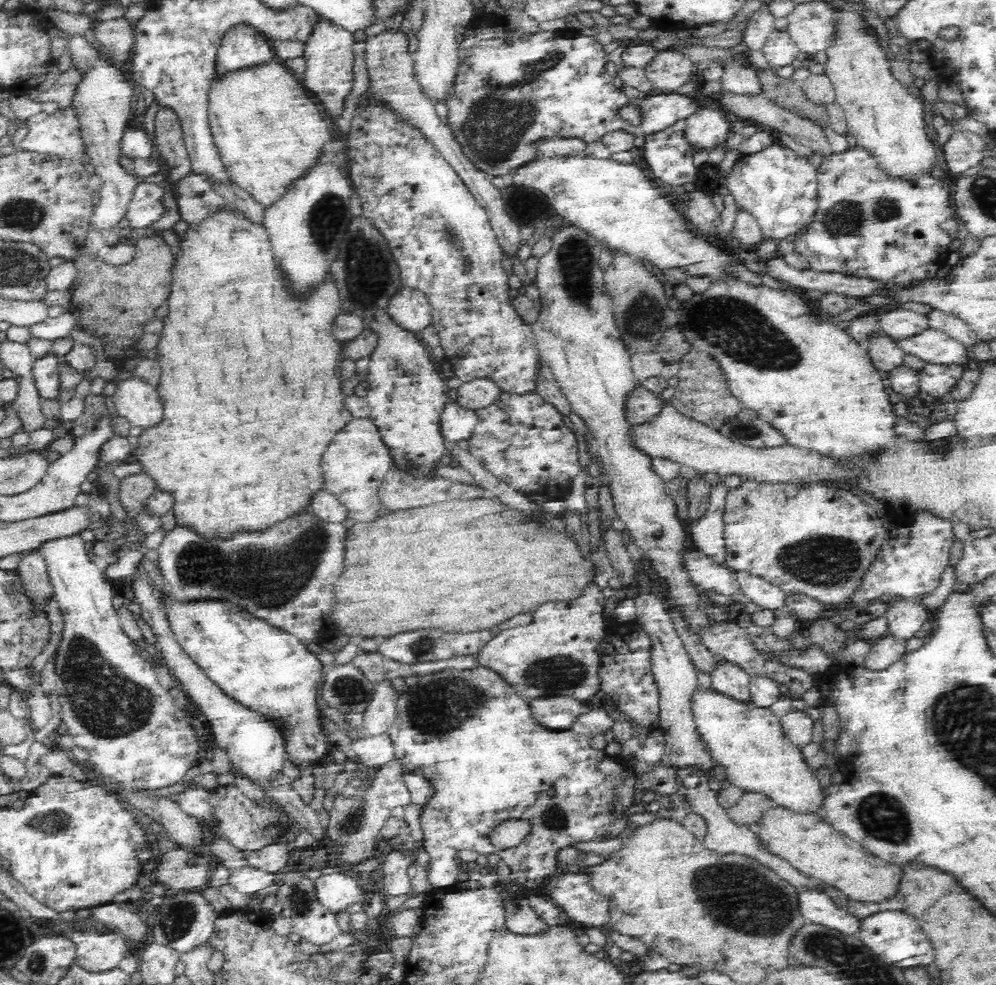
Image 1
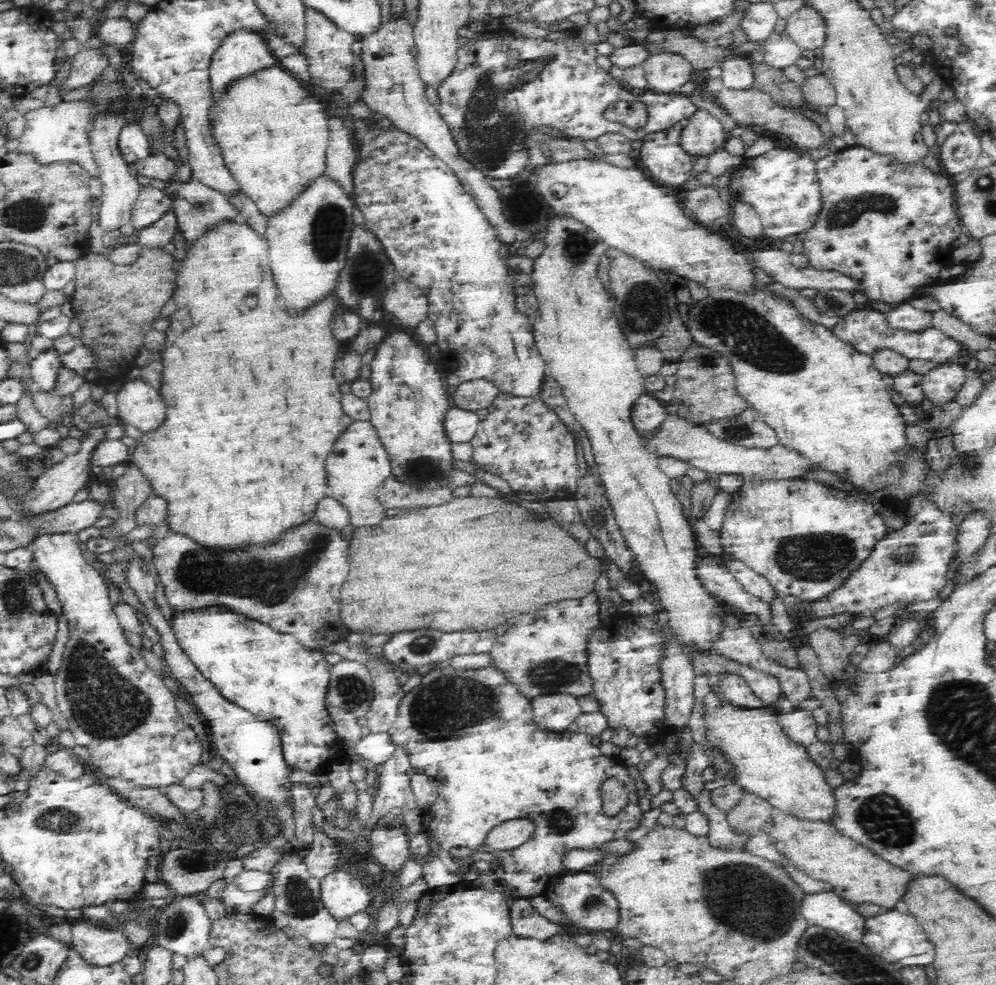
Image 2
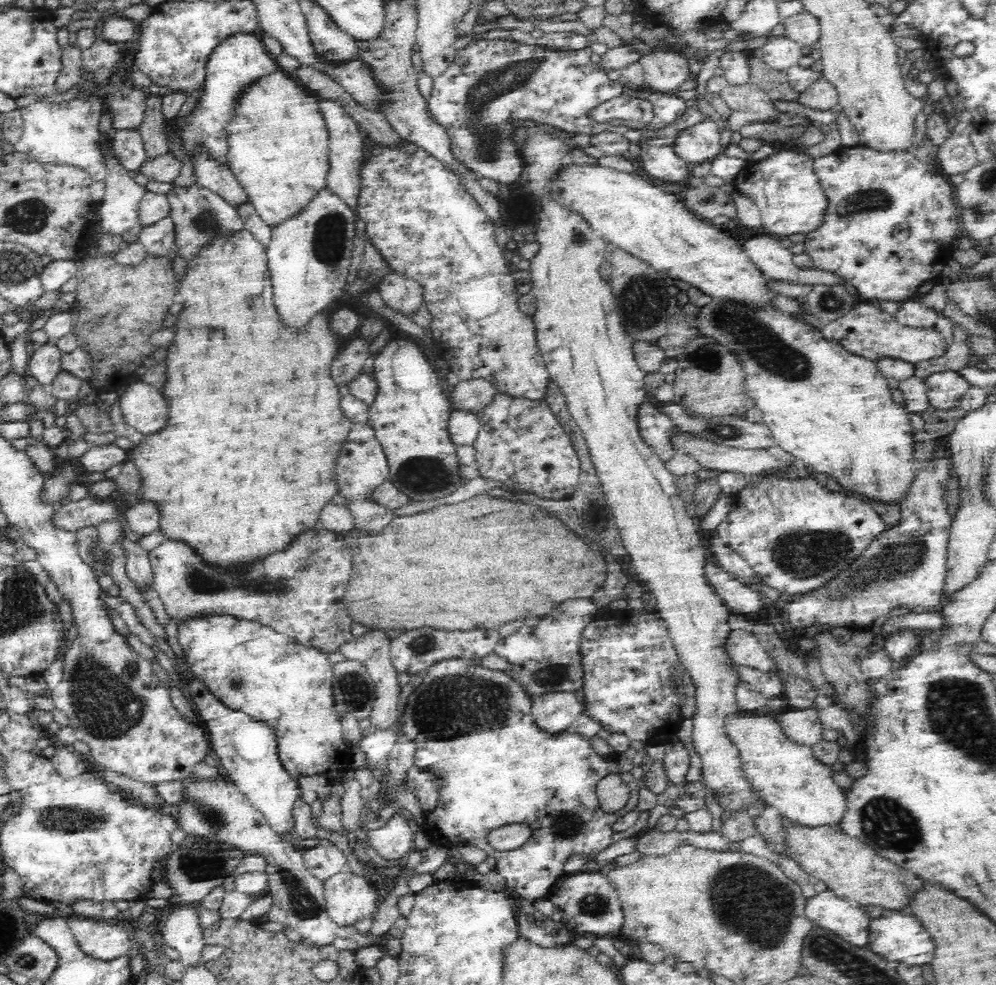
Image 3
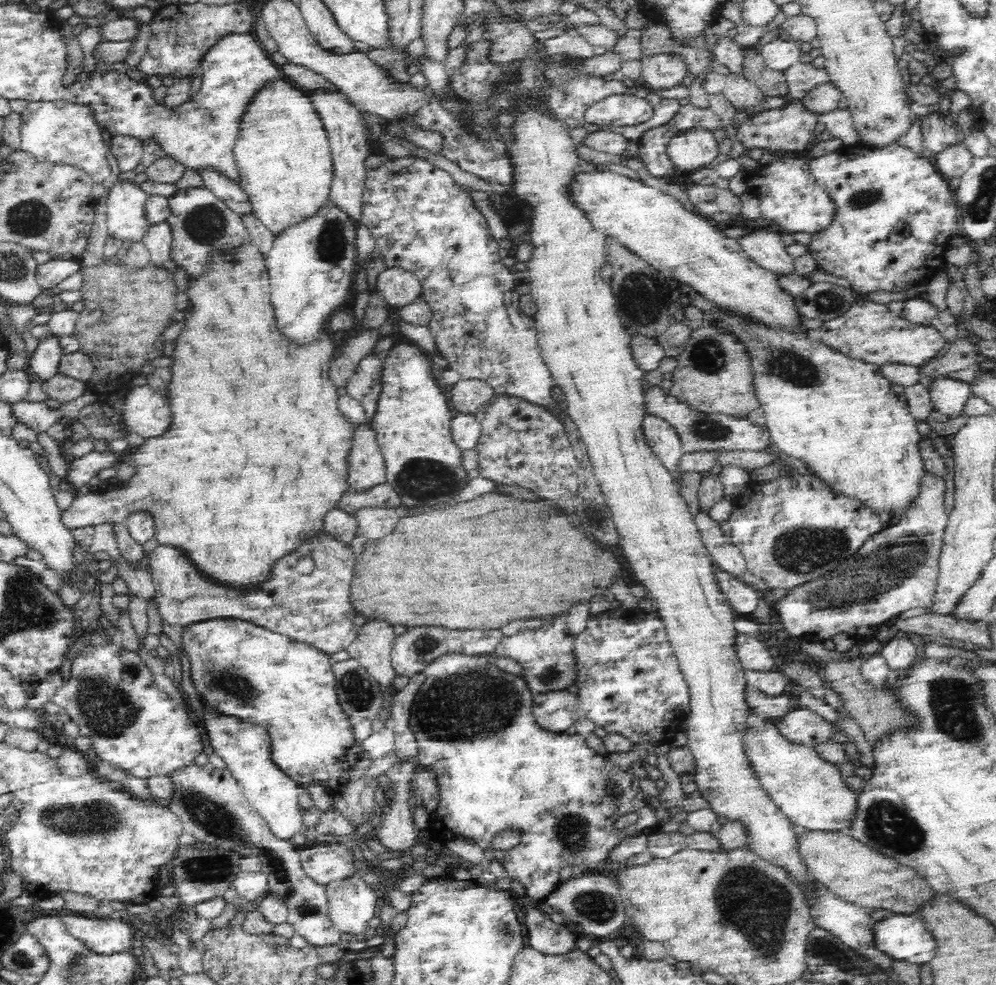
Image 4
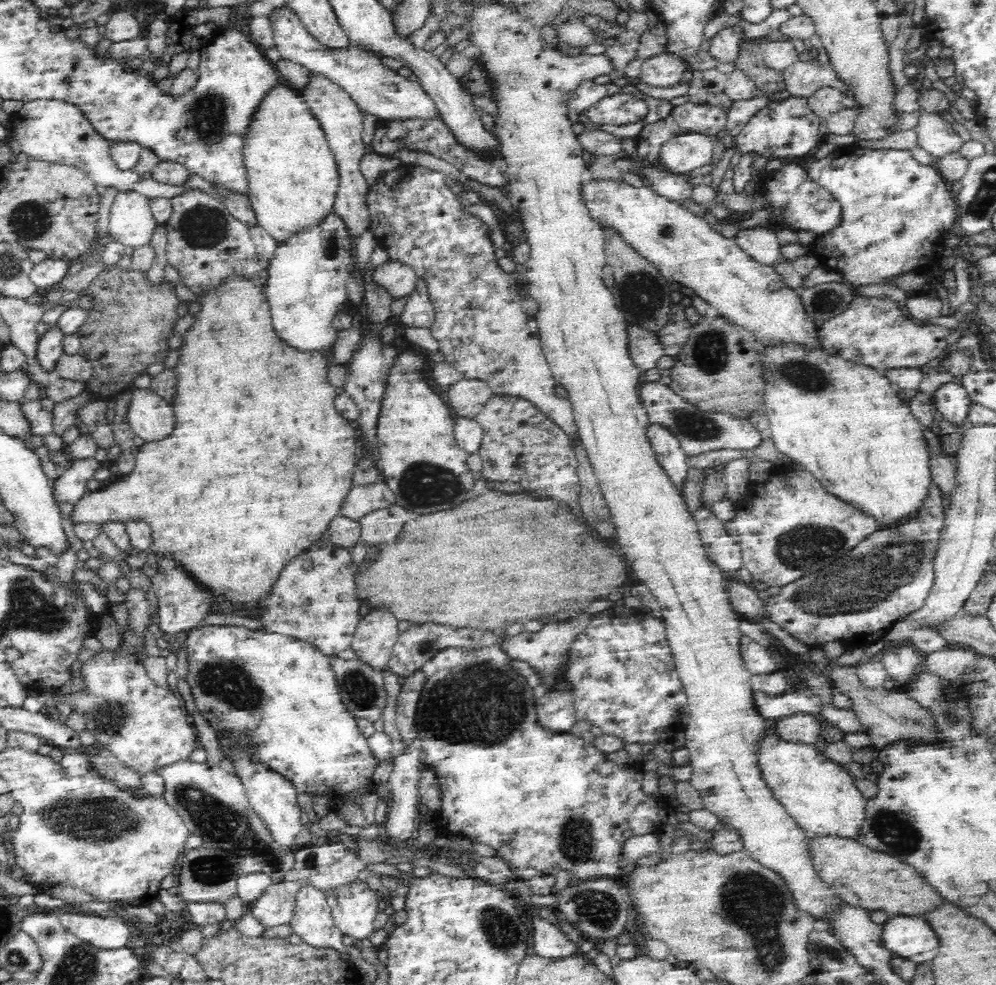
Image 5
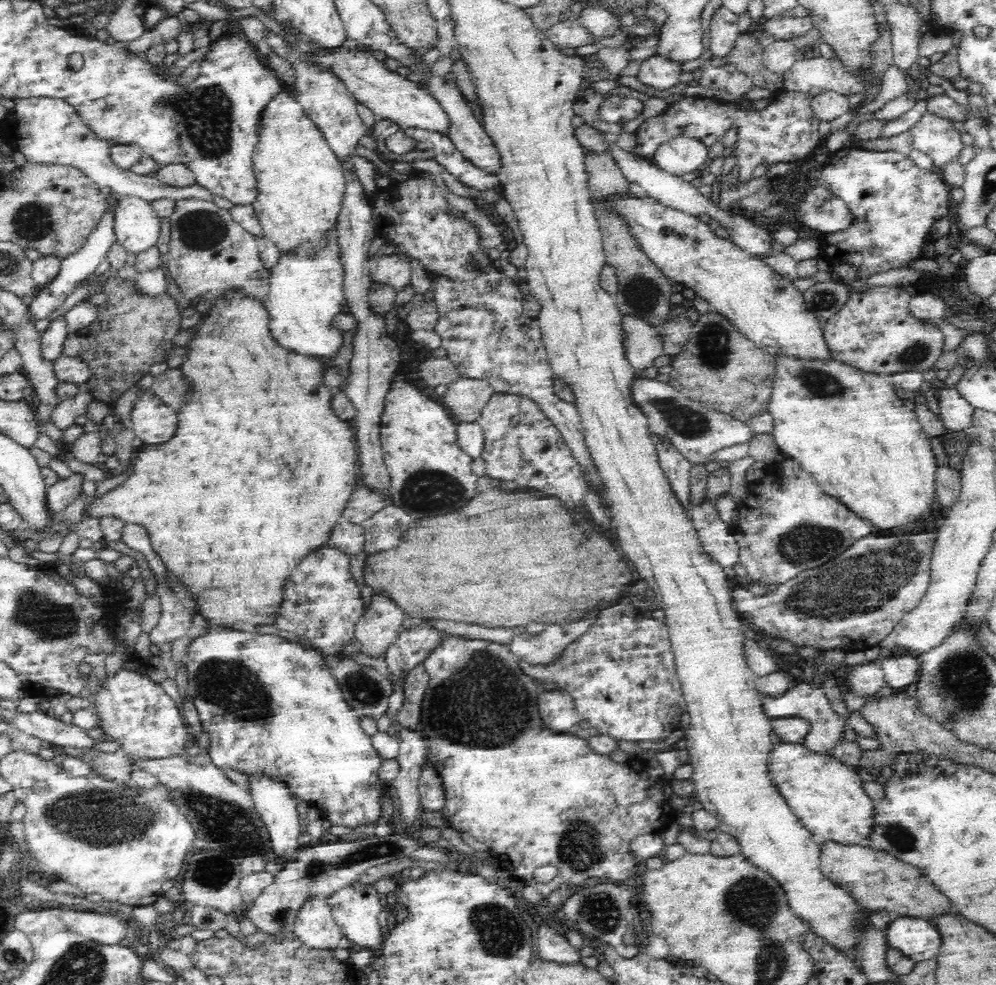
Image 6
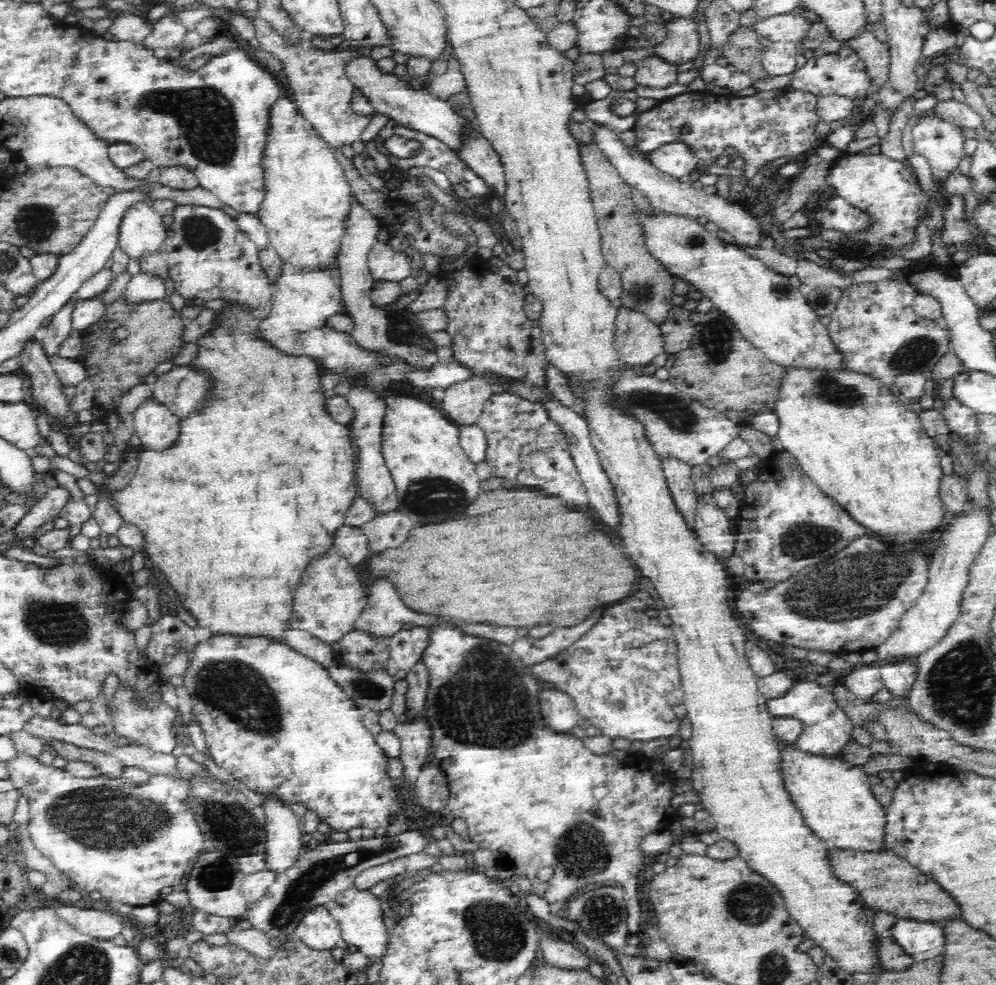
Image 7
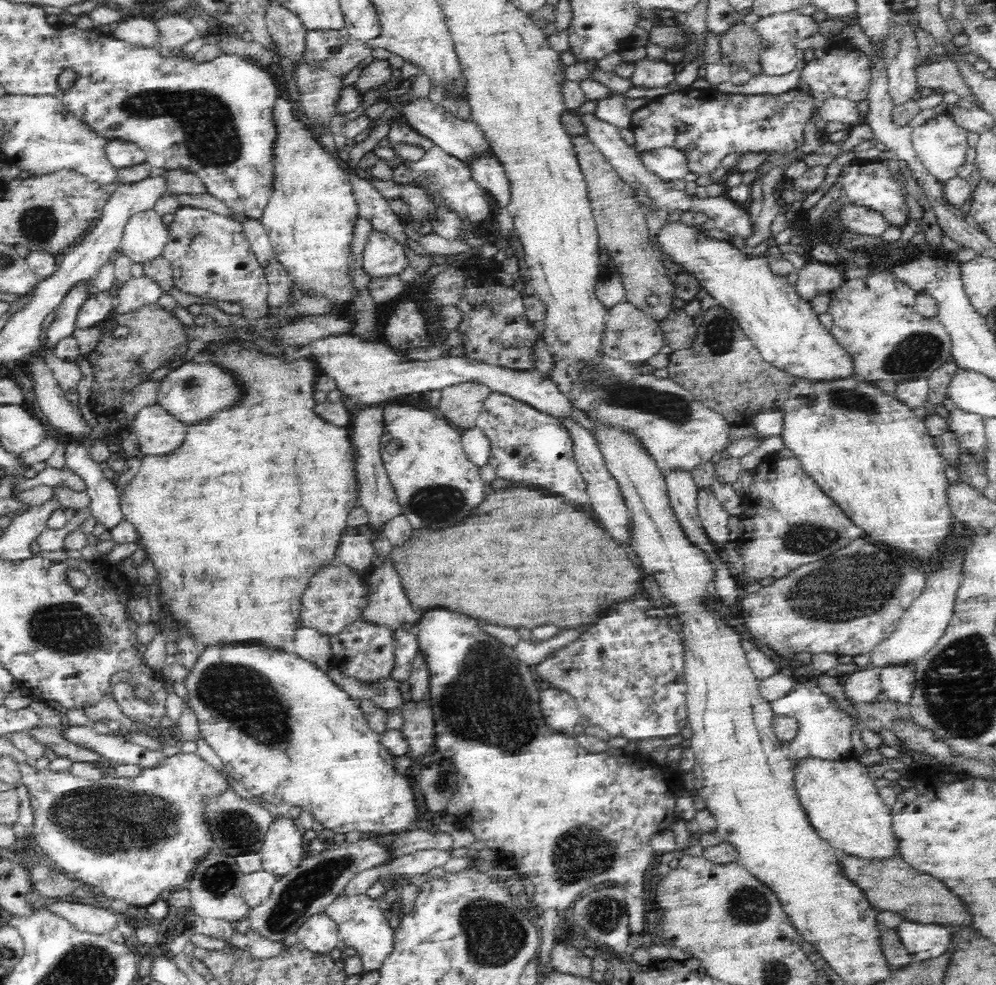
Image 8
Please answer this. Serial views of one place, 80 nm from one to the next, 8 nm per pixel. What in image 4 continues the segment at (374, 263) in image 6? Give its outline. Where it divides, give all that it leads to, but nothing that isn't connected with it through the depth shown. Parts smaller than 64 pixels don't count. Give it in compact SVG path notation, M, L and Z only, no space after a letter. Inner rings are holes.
M386 268L377 276L377 290L390 308L404 308L416 302L422 294L421 282L410 271Z

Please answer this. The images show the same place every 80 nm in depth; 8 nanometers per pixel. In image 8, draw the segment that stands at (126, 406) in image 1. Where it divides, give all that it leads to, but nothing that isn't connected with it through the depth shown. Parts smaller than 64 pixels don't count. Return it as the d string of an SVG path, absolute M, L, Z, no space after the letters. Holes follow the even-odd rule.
M158 402L142 407L135 414L131 430L137 434L142 456L168 454L178 448L185 437L185 423Z

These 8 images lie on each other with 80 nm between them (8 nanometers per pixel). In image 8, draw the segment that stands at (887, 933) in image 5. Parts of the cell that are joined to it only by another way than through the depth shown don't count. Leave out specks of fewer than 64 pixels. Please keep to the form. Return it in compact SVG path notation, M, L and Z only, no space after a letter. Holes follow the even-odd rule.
M904 920L896 926L895 933L916 962L936 958L950 946L950 932L940 926L936 928L936 924Z

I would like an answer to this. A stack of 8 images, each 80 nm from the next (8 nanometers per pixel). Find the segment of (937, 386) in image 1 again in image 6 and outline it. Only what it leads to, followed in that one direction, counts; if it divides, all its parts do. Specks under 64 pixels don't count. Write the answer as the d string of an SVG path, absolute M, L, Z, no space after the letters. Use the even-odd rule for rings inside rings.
M942 387L940 398L940 420L951 431L972 430L972 411L975 409L956 387Z

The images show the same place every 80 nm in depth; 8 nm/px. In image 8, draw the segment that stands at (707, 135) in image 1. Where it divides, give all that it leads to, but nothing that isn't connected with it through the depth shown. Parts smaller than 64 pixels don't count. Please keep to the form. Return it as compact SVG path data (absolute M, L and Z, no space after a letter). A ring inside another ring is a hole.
M663 147L640 153L644 165L660 177L672 181L690 175L688 157L680 148Z

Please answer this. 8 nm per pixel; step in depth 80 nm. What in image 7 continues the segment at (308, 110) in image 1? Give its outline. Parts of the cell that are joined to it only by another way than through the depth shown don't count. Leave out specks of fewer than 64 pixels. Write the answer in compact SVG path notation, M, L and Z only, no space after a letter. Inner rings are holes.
M278 98L270 108L266 148L261 152L263 196L257 216L265 226L268 244L276 249L283 262L310 265L312 269L325 267L337 258L339 238L343 233L343 219L350 210L351 186L334 150L318 135L313 125L299 112L297 103Z

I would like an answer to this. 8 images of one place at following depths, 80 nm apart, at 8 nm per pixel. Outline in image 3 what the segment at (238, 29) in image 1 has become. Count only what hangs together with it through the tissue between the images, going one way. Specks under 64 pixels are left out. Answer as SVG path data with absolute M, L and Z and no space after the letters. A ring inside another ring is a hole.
M257 32L230 35L217 46L208 60L205 90L203 98L200 99L202 107L192 110L185 118L184 123L186 124L180 128L180 139L186 152L190 154L190 160L193 158L194 146L198 142L202 142L209 148L214 158L227 164L225 160L225 154L228 150L226 126L228 126L229 116L232 116L232 106L234 106L236 96L254 80L272 74L280 67L275 56L268 52Z

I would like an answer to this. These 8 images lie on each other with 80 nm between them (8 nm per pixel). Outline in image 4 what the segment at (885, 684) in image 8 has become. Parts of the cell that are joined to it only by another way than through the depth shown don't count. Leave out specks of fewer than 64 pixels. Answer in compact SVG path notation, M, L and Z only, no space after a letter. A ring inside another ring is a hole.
M896 633L884 642L880 653L886 659L890 670L901 674L916 662L918 647L910 640L909 634Z

